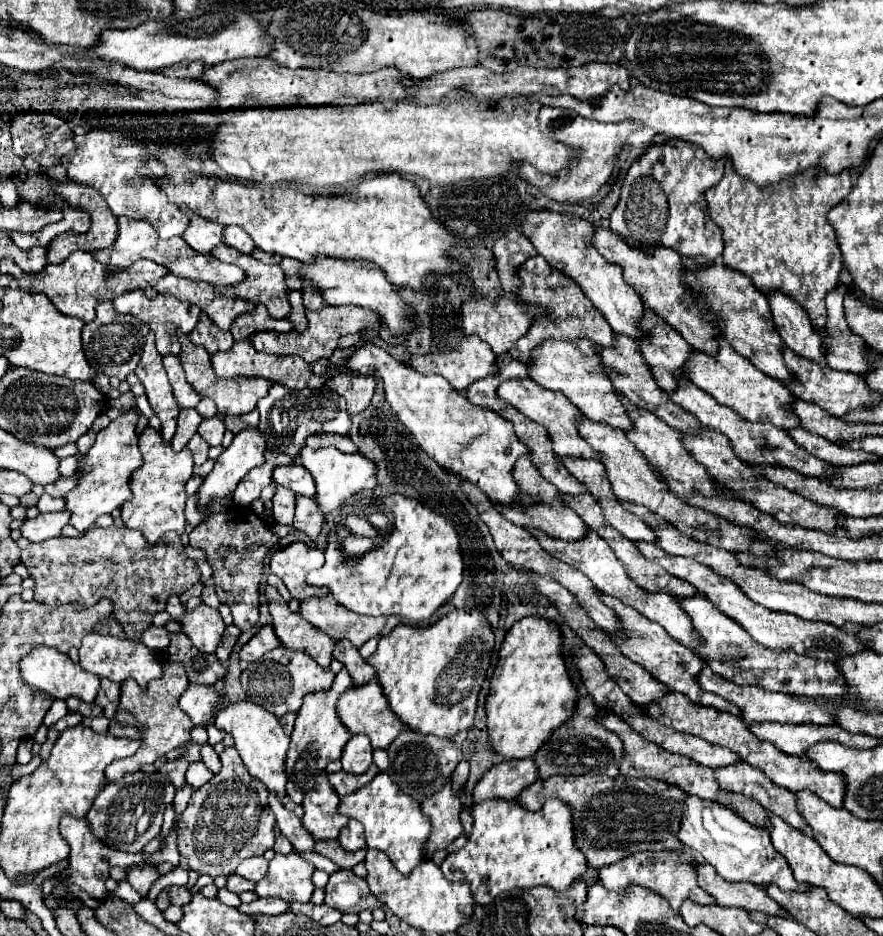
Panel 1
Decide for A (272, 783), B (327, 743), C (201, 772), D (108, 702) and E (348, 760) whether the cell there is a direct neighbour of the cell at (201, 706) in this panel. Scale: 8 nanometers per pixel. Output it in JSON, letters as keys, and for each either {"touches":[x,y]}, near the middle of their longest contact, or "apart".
{"A":{"touches":[216,710]},"B":"apart","C":"apart","D":"apart","E":"apart"}

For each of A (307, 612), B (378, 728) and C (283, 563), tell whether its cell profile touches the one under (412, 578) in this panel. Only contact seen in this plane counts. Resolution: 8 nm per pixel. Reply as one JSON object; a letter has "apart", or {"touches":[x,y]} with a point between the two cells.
{"A":{"touches":[354,612]},"B":"apart","C":{"touches":[318,585]}}

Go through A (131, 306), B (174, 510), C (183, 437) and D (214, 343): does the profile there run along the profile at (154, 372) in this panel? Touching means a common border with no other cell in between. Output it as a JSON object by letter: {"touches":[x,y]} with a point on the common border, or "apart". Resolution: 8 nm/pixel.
{"A":{"touches":[157,349]},"B":{"touches":[163,438]},"C":{"touches":[176,425]},"D":"apart"}

